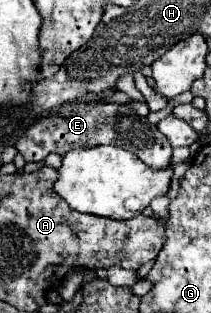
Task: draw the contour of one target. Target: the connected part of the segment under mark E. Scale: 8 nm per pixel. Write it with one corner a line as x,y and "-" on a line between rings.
86,93
86,97
78,97
76,101
68,103
62,111
52,113
48,117
40,117
34,125
26,129
26,133
18,139
16,149
26,161
44,161
50,153
64,155
70,149
90,149
98,145
98,135
118,135
116,139
108,141
112,145
120,145
132,153
136,153
146,165
152,169
164,169
170,165
172,159
172,145
168,139
152,125
146,117
140,117
130,105
108,103
104,93

